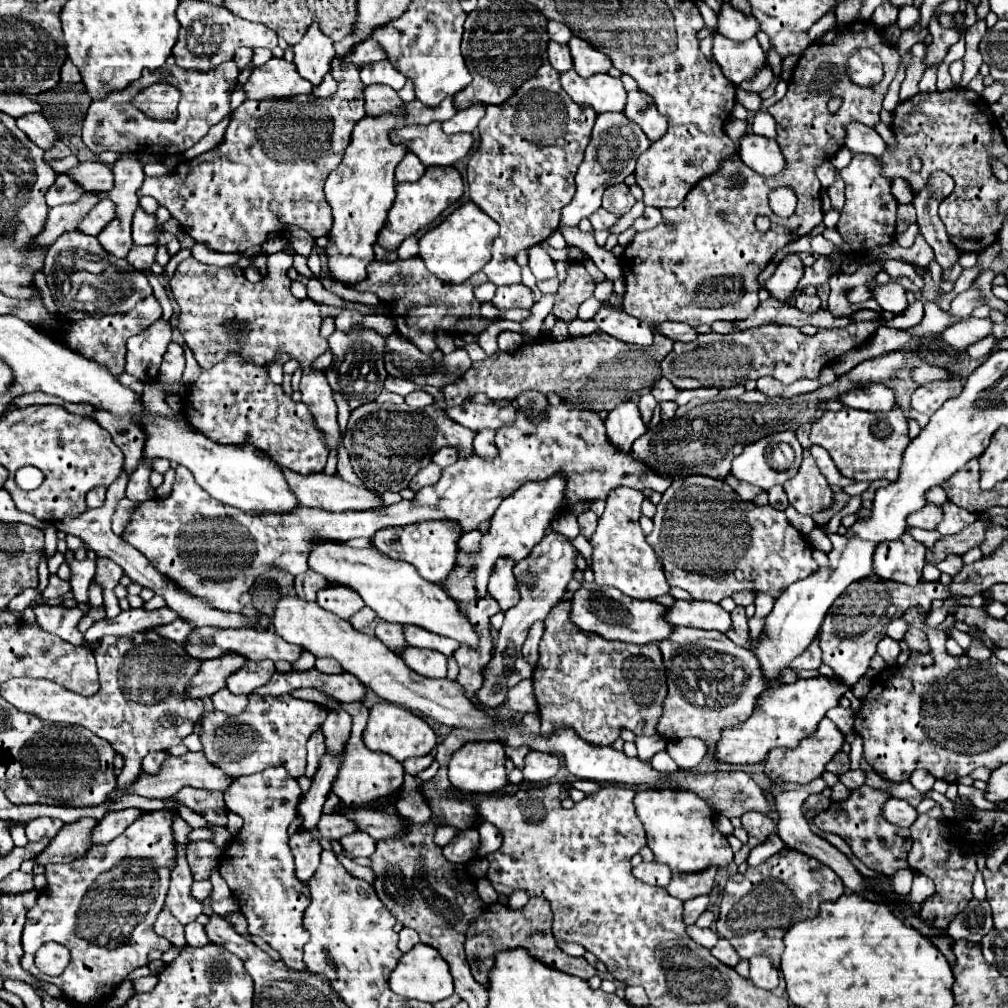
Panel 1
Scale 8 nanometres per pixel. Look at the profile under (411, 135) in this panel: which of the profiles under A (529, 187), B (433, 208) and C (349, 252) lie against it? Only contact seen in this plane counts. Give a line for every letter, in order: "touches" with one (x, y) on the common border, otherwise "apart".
A: touches (472, 149)
B: touches (439, 165)
C: touches (406, 125)

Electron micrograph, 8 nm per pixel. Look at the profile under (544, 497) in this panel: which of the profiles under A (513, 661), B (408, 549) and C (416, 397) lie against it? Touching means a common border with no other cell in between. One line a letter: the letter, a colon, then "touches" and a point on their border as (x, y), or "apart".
A: touches (532, 549)
B: touches (456, 557)
C: apart

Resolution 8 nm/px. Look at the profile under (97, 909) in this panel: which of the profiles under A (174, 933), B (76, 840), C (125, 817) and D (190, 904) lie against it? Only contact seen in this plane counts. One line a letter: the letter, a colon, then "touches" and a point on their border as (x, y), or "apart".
A: touches (159, 934)
B: touches (69, 862)
C: touches (121, 832)
D: touches (170, 876)

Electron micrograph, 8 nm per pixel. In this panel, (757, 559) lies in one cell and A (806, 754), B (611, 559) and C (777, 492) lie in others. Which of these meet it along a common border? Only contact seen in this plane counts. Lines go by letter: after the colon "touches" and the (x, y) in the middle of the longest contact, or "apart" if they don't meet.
A: apart
B: touches (658, 560)
C: touches (775, 508)

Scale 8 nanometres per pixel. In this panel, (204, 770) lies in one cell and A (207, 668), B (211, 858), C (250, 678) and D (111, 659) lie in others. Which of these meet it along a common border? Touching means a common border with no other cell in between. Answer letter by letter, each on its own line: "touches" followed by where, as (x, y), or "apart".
A: apart
B: apart
C: apart
D: touches (131, 781)

